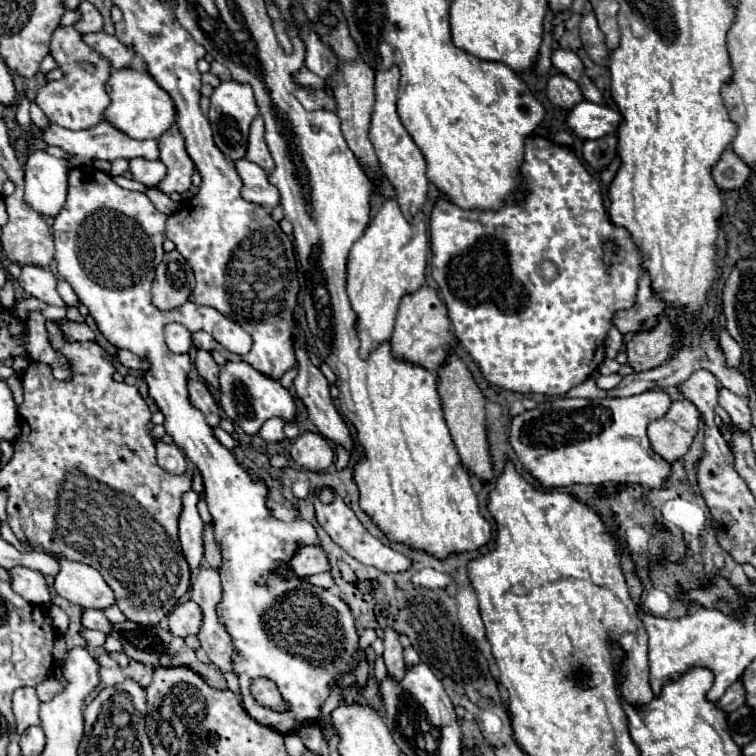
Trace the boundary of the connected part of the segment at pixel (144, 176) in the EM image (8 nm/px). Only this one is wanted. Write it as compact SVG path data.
M132 158L130 160L130 174L136 182L140 182L144 186L156 186L164 178L166 168L164 168L164 164L160 164L160 160L148 162L144 158Z

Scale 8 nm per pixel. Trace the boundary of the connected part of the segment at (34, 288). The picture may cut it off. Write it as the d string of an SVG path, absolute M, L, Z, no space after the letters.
M26 264L20 266L20 276L16 280L28 296L34 296L46 304L64 306L64 300L56 292L56 278L50 270L44 270L42 266Z

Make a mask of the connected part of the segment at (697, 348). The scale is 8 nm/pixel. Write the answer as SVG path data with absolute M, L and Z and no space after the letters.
M706 330L704 334L694 332L692 338L690 338L690 342L684 344L684 348L680 348L680 350L676 350L676 352L672 354L672 360L664 362L662 366L658 366L658 368L654 368L654 370L640 372L640 374L630 374L630 376L622 378L622 382L620 382L614 390L610 390L610 392L604 392L604 390L600 390L600 388L596 388L594 380L596 380L598 374L594 374L594 376L590 376L590 380L586 380L584 384L572 388L572 390L568 392L568 396L574 396L574 398L614 398L614 396L634 396L634 394L642 394L642 392L650 390L650 388L654 388L654 386L658 386L658 388L680 386L692 372L696 372L696 370L700 370L700 368L712 372L712 374L718 378L718 382L720 382L724 388L728 388L730 392L734 392L736 396L740 396L740 398L746 398L746 396L748 396L746 378L742 376L742 372L740 372L738 368L728 366L724 354L716 348L716 340L712 338L712 332L710 332L710 330Z

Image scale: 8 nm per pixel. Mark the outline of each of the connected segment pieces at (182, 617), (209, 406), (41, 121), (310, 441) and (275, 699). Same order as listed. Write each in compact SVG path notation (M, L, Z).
M192 600L176 606L174 612L168 614L168 620L170 620L170 632L180 638L196 634L202 624L200 608L196 608L196 604L192 604Z
M190 380L188 382L188 392L190 392L190 404L204 414L204 418L210 426L218 426L218 422L220 422L218 404L210 396L206 384L200 382L200 380Z
M32 102L32 106L30 106L30 118L32 118L32 124L36 126L36 128L46 128L48 124L50 124L50 120L44 116L44 112Z
M306 432L296 438L296 442L290 448L290 456L294 458L296 464L300 464L308 472L324 472L332 460L334 460L334 450L328 438L322 434Z
M256 678L252 682L252 694L264 706L270 706L270 708L276 708L276 710L286 708L276 684L272 684L272 680L268 680L268 678Z

